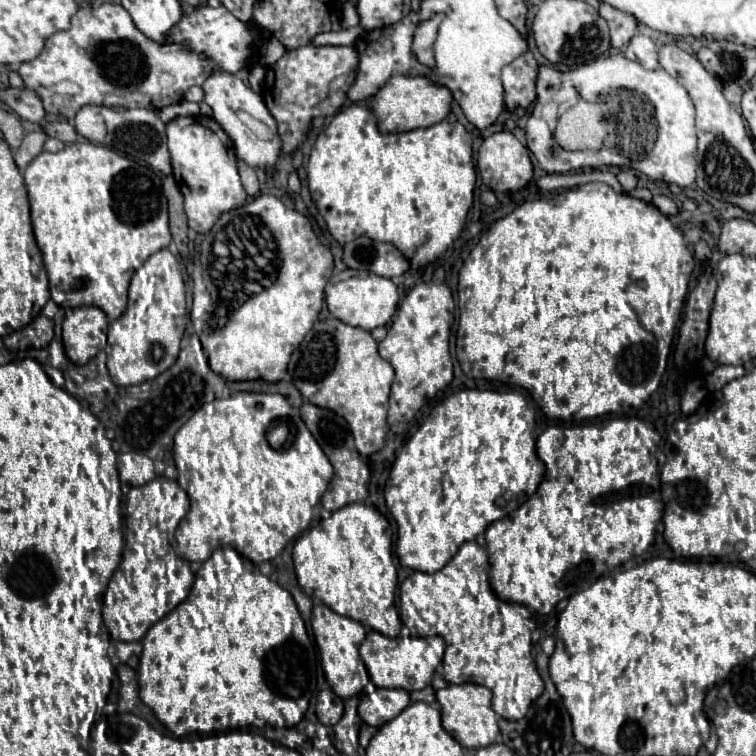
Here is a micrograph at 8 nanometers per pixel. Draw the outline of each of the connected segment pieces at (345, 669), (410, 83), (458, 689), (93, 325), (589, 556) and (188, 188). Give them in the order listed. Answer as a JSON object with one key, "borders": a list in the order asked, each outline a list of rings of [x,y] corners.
{"borders":[[[[317,602],[313,606],[311,628],[313,628],[315,642],[317,642],[317,648],[319,648],[319,654],[321,654],[321,666],[323,666],[323,672],[325,672],[325,678],[327,678],[331,690],[335,694],[339,694],[339,698],[343,698],[343,700],[357,696],[369,684],[367,668],[359,658],[359,646],[361,646],[361,642],[365,640],[365,634],[367,634],[363,624],[359,624],[351,618],[339,616],[331,608],[327,608],[325,604]]],[[[395,74],[387,80],[387,84],[373,96],[371,110],[377,118],[379,132],[407,132],[415,128],[427,128],[447,118],[451,112],[451,92],[445,86],[433,84],[425,76],[401,76]]],[[[451,684],[437,690],[437,702],[441,704],[443,728],[465,748],[483,748],[497,740],[499,726],[497,714],[491,710],[491,690],[479,684]]],[[[81,306],[71,312],[63,322],[63,346],[67,358],[83,366],[99,350],[107,346],[109,320],[103,310],[95,306]]],[[[607,415],[595,422],[586,422],[579,424],[579,426],[555,425],[547,428],[539,436],[537,446],[535,446],[537,448],[537,456],[547,466],[543,482],[539,484],[537,492],[523,506],[519,506],[519,510],[515,510],[515,514],[511,514],[511,516],[507,516],[503,520],[493,522],[487,528],[487,532],[485,532],[487,552],[489,552],[489,564],[491,564],[491,568],[489,568],[489,582],[491,582],[491,588],[495,590],[497,598],[503,600],[503,602],[523,604],[523,606],[527,606],[531,613],[549,614],[557,606],[559,600],[569,598],[571,594],[577,594],[579,590],[585,590],[587,586],[591,586],[605,572],[611,571],[618,567],[619,564],[623,564],[623,562],[627,562],[627,560],[645,553],[654,542],[657,522],[661,520],[661,514],[663,514],[663,502],[661,502],[661,496],[659,496],[659,486],[655,488],[655,494],[611,494],[611,492],[623,490],[623,488],[627,488],[631,484],[655,486],[655,478],[659,478],[659,468],[657,468],[657,458],[655,458],[657,444],[659,444],[659,434],[655,432],[655,428],[649,422],[644,422],[644,420],[639,418]]],[[[193,116],[171,120],[167,124],[167,142],[173,176],[185,196],[185,214],[189,228],[199,234],[205,234],[211,230],[211,226],[223,212],[245,204],[247,194],[239,180],[233,144],[213,118]]]]}

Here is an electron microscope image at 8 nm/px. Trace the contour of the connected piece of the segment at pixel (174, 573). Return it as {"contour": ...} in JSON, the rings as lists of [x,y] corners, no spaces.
{"contour":[[[157,476],[155,480],[147,482],[145,486],[131,488],[125,498],[127,508],[127,532],[125,532],[125,548],[123,548],[123,562],[119,566],[119,572],[111,578],[107,590],[103,596],[102,617],[111,638],[117,642],[131,642],[141,640],[143,634],[178,606],[187,598],[195,575],[189,562],[178,557],[171,547],[171,534],[175,532],[177,524],[189,510],[189,498],[187,492],[181,490],[181,486],[175,480],[169,480],[165,476]]]}

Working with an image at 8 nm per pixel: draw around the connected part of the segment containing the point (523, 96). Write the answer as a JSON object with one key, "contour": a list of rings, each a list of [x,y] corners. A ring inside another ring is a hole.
{"contour":[[[531,50],[517,56],[503,68],[503,100],[507,112],[515,112],[519,106],[527,108],[535,100],[535,74],[537,60],[533,58]]]}

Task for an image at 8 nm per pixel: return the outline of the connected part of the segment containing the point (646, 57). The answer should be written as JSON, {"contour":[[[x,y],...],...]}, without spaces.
{"contour":[[[633,36],[627,50],[625,50],[625,56],[633,62],[639,62],[643,68],[647,70],[657,70],[659,68],[659,62],[657,62],[657,46],[653,44],[651,38],[647,36]]]}

